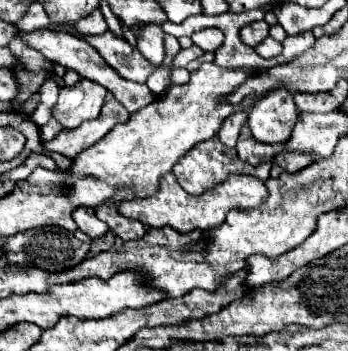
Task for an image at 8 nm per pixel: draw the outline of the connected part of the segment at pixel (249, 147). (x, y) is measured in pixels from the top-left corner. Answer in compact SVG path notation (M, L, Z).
M244 125L238 137L238 145L236 145L238 157L250 165L258 165L262 161L270 161L274 157L274 147L266 145L266 143L258 143L252 135L250 129Z

